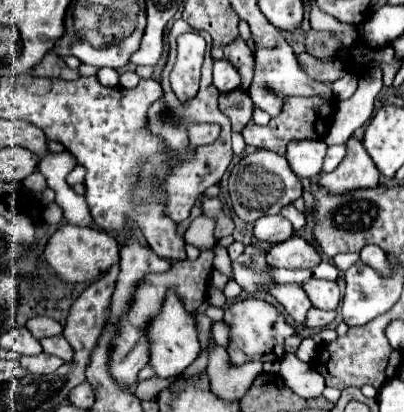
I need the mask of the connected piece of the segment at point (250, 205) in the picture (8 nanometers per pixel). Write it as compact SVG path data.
M256 149L254 153L240 159L230 173L230 199L232 209L242 221L254 223L264 215L276 215L284 205L294 203L302 197L302 183L290 169L286 157L268 149Z

